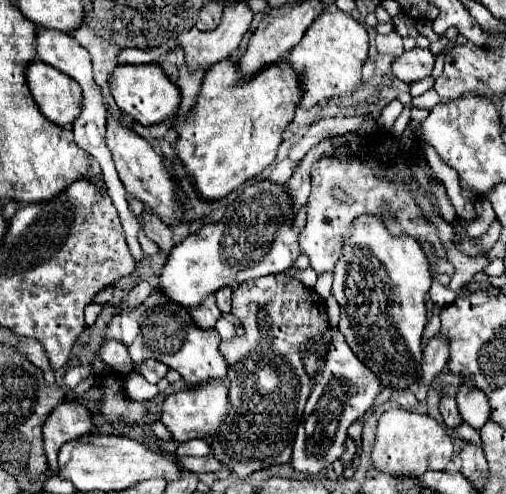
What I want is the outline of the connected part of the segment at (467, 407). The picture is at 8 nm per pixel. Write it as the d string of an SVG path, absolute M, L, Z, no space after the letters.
M470 383L460 385L456 393L456 401L458 401L460 417L470 427L480 429L490 419L490 405L486 395L482 395L482 391L478 391L476 387L470 387Z

